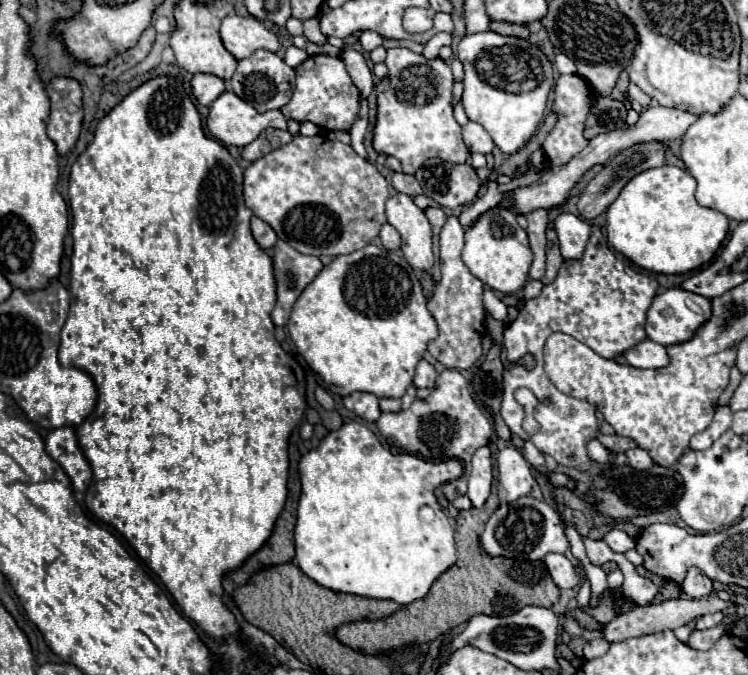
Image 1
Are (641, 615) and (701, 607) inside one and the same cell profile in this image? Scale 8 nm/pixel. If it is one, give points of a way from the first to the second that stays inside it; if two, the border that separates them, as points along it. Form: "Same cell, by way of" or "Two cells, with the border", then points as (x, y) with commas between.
Same cell, by way of (671, 611)

